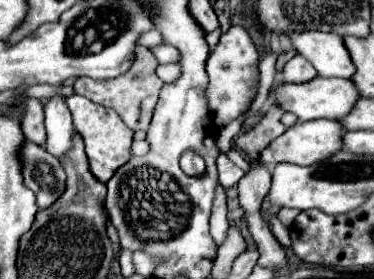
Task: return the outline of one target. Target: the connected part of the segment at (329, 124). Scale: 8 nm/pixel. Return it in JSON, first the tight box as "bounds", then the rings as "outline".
{"bounds":[262,120,344,166],"outline":[[[310,120],[310,122],[296,122],[292,128],[288,128],[280,138],[276,138],[268,148],[262,152],[262,164],[274,166],[280,162],[298,164],[298,166],[310,166],[314,162],[326,160],[334,152],[340,150],[340,134],[344,134],[344,128],[334,120]]]}

